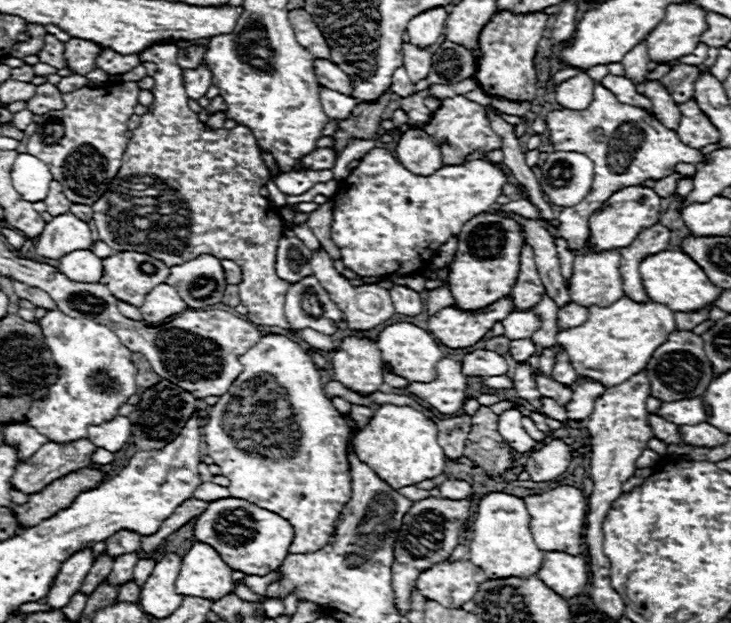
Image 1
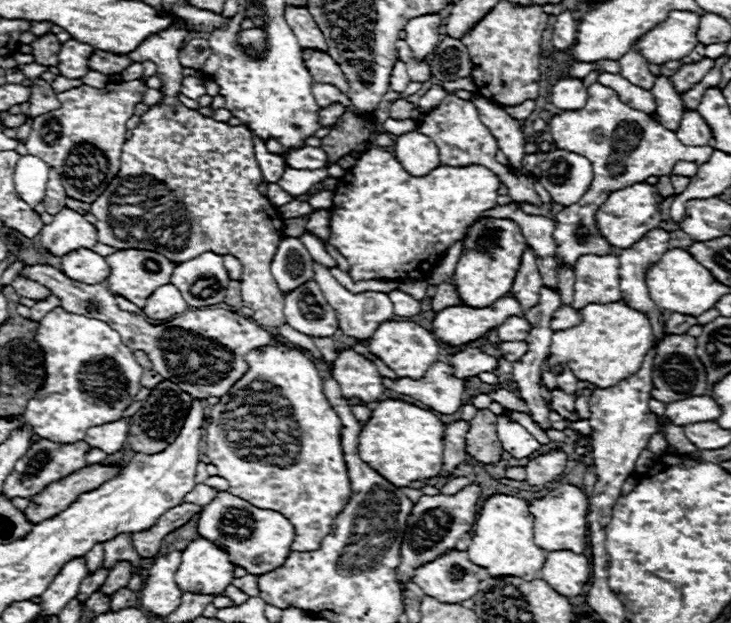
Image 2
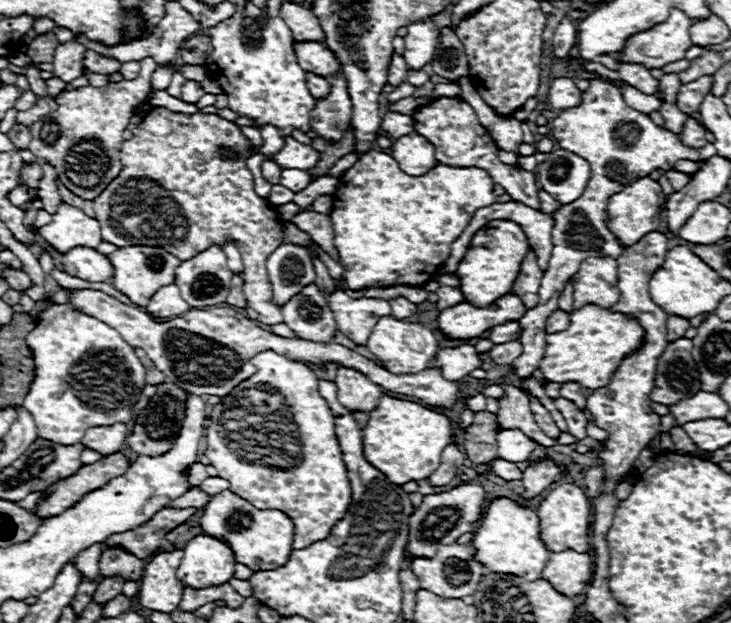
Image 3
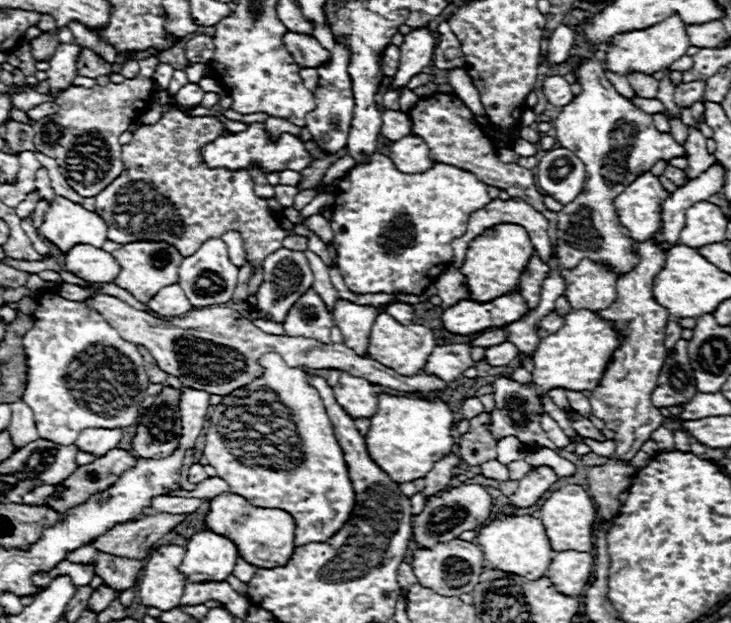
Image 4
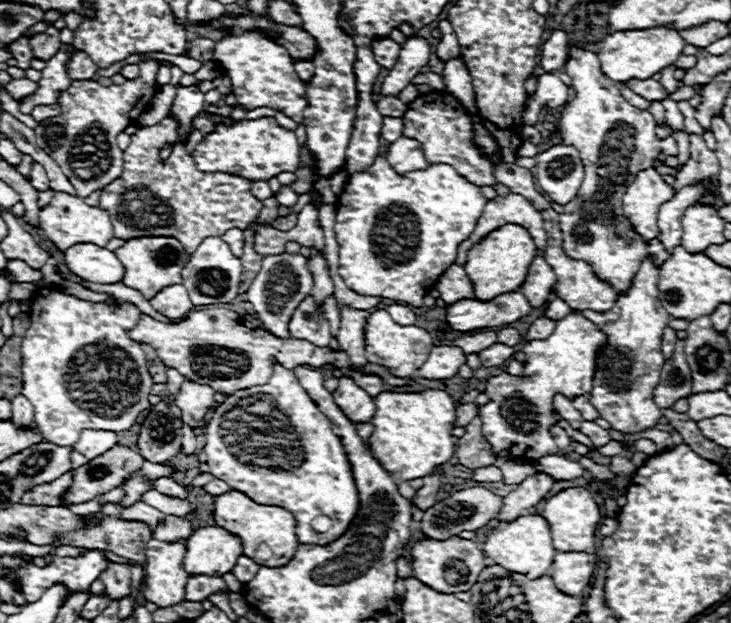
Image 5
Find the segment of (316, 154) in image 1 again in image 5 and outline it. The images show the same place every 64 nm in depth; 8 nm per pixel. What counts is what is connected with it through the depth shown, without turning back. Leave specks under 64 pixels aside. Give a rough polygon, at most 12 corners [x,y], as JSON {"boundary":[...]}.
{"boundary":[[270,116],[218,124],[194,148],[202,172],[250,182],[296,172],[300,144]]}

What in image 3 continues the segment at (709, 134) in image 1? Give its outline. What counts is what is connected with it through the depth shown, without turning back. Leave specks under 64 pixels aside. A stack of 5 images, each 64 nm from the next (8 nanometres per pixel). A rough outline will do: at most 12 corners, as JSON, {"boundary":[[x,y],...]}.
{"boundary":[[694,118],[686,120],[680,140],[694,150],[708,142]]}

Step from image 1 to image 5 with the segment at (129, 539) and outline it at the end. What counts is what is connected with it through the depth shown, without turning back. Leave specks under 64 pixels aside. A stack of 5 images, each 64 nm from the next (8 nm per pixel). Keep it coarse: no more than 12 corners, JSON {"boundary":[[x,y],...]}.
{"boundary":[[112,562],[100,578],[112,600],[130,594],[130,566]]}

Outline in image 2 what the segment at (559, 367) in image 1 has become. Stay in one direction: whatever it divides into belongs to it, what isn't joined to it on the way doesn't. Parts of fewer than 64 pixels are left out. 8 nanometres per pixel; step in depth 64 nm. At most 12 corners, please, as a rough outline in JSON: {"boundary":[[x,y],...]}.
{"boundary":[[570,370],[558,374],[558,388],[572,396],[578,394],[578,380]]}

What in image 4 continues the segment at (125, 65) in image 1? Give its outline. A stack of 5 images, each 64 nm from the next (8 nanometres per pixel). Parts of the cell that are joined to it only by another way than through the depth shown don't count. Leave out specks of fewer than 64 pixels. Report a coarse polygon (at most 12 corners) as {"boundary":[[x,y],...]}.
{"boundary":[[84,48],[76,60],[76,76],[98,78],[112,66]]}

